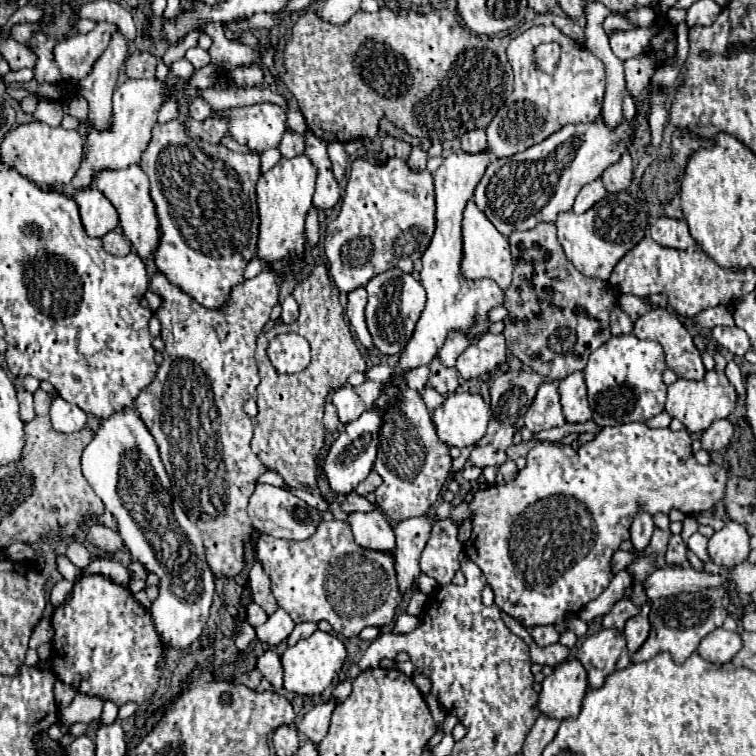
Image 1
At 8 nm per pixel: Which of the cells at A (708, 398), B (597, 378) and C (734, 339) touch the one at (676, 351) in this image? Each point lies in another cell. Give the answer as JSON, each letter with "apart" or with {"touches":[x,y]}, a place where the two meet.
{"A":{"touches":[694,380]},"B":{"touches":[657,342]},"C":"apart"}

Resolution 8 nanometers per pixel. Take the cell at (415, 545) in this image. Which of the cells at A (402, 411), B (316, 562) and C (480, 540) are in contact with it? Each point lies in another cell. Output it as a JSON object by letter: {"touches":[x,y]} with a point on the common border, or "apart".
{"A":{"touches":[409,517]},"B":{"touches":[395,577]},"C":"apart"}

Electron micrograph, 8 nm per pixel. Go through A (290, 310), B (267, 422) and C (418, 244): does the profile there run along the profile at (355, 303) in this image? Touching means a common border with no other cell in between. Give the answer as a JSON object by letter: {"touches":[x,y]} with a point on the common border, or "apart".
{"A":"apart","B":{"touches":[347,319]},"C":{"touches":[353,289]}}

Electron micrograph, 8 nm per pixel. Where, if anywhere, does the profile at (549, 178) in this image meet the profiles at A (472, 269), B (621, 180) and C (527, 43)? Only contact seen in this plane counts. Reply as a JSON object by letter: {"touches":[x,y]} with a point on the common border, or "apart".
{"A":{"touches":[488,219]},"B":{"touches":[612,164]},"C":{"touches":[548,136]}}

